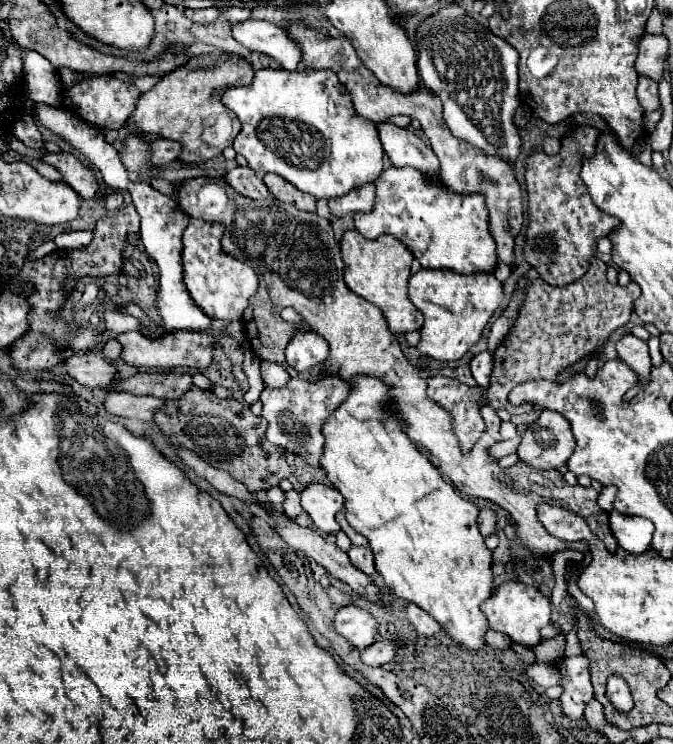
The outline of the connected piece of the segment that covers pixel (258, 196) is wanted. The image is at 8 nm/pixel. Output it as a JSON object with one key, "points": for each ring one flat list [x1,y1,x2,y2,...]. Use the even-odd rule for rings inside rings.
{"points":[[234,168,230,172,226,172,226,178,224,178,240,196,246,196,246,198,252,198,252,200,266,200,270,198,270,192,264,184,264,180,252,172,250,168]]}

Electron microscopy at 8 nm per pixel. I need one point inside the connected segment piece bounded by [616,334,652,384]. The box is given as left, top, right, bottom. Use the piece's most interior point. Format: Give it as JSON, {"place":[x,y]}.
{"place":[632,350]}

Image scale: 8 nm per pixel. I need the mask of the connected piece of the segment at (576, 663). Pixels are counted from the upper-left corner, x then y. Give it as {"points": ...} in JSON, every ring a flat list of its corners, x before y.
{"points":[[564,656,554,664,560,670,560,686,564,688,560,696,560,710,572,720,584,718,584,708,592,700,590,682,590,662,586,656]]}

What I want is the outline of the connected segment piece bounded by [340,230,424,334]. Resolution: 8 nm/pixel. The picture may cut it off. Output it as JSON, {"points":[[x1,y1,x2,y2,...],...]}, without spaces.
{"points":[[348,230,340,240,340,250,346,266,346,286,364,300,378,306,384,312,394,334,406,334,422,328,424,316,408,298,408,278,411,276,410,266,414,256,398,238,384,234,376,240,368,240,360,236,356,230]]}

